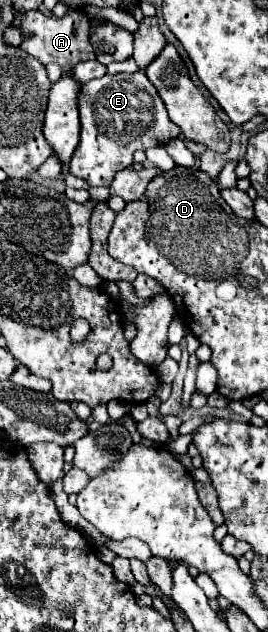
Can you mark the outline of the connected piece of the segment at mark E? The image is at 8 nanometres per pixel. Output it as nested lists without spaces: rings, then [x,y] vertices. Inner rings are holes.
[[[145,71],[135,73],[117,73],[93,79],[83,85],[79,97],[79,113],[81,113],[81,141],[69,161],[69,173],[85,179],[89,185],[105,185],[111,187],[111,181],[117,171],[129,167],[133,163],[135,151],[145,151],[149,147],[163,147],[167,141],[181,135],[181,129],[167,117],[167,109],[153,87],[153,83],[145,77]]]

